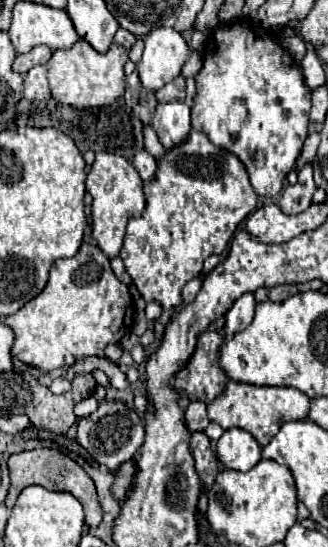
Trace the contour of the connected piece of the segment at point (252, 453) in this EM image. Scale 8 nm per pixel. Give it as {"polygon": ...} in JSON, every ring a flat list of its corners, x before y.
{"polygon":[[242,428,226,430,216,444,218,460,226,468,240,472,246,472,252,466,256,466,260,462,260,452,262,448,254,440,254,436]]}

